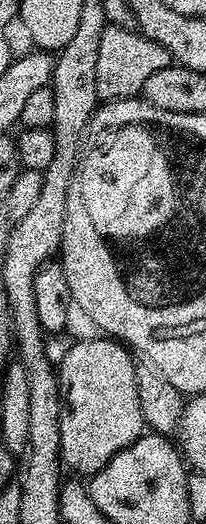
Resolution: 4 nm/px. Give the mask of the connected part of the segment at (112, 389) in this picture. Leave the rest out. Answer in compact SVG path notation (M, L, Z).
M115 338L80 340L68 348L68 353L58 360L60 377L60 459L65 469L73 468L84 478L91 478L114 454L126 450L139 436L145 435L142 406L138 402L136 360L133 353Z

